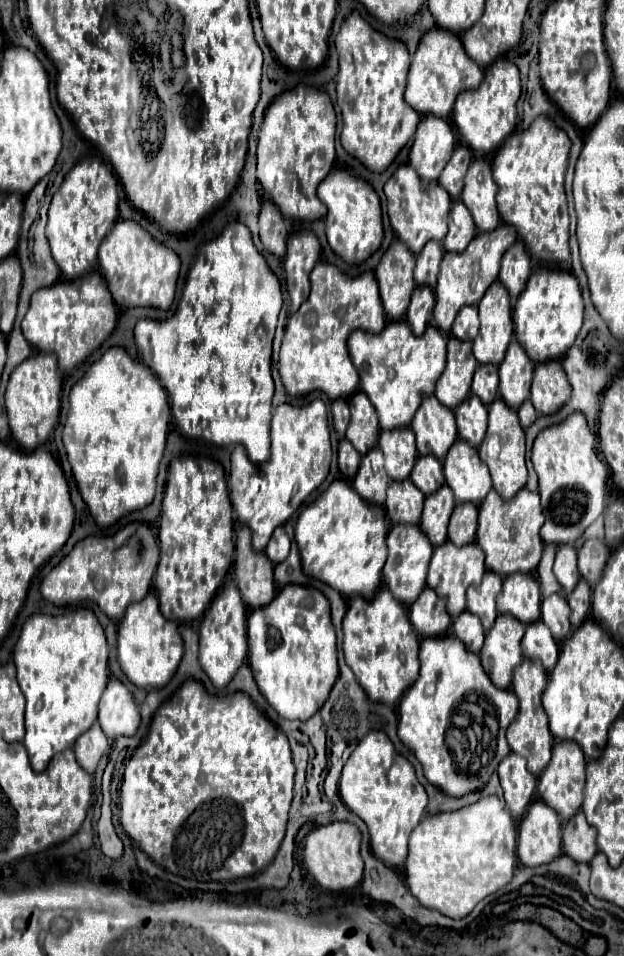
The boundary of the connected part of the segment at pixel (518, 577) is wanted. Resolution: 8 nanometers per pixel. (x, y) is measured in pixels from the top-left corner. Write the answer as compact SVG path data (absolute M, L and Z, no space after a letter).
M511 573L503 581L503 593L497 599L497 611L509 613L523 623L533 623L541 617L539 583L529 573Z

